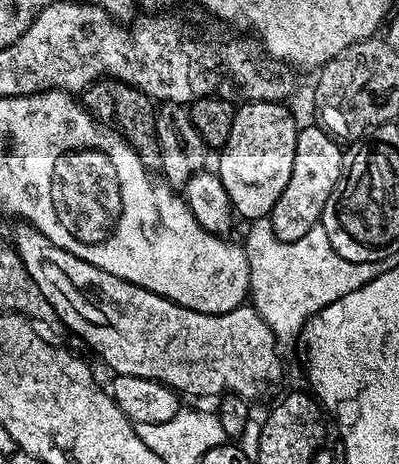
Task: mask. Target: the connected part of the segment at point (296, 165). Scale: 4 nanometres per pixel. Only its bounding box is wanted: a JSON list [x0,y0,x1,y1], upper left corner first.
[269,125,344,242]

